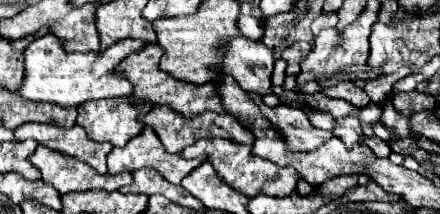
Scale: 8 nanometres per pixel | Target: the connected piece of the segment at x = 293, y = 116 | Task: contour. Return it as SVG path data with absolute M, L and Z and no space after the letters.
M252 94L252 100L262 108L264 116L278 128L282 130L282 136L286 140L286 146L294 152L306 152L306 150L316 150L322 142L326 142L332 132L314 128L308 120L308 116L298 110L298 108L288 108L288 106L278 106L270 108L262 102L260 96Z

